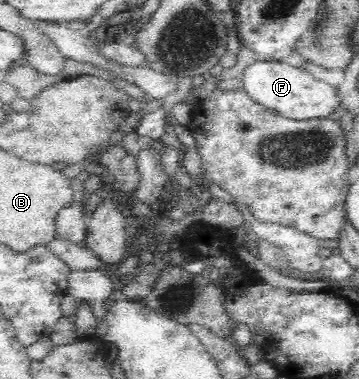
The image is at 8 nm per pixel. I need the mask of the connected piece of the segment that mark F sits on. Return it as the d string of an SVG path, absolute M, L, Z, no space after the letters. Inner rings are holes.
M256 61L243 72L243 87L256 103L274 109L294 120L326 118L340 109L338 85L330 84L311 74L307 69L290 65L287 61Z

